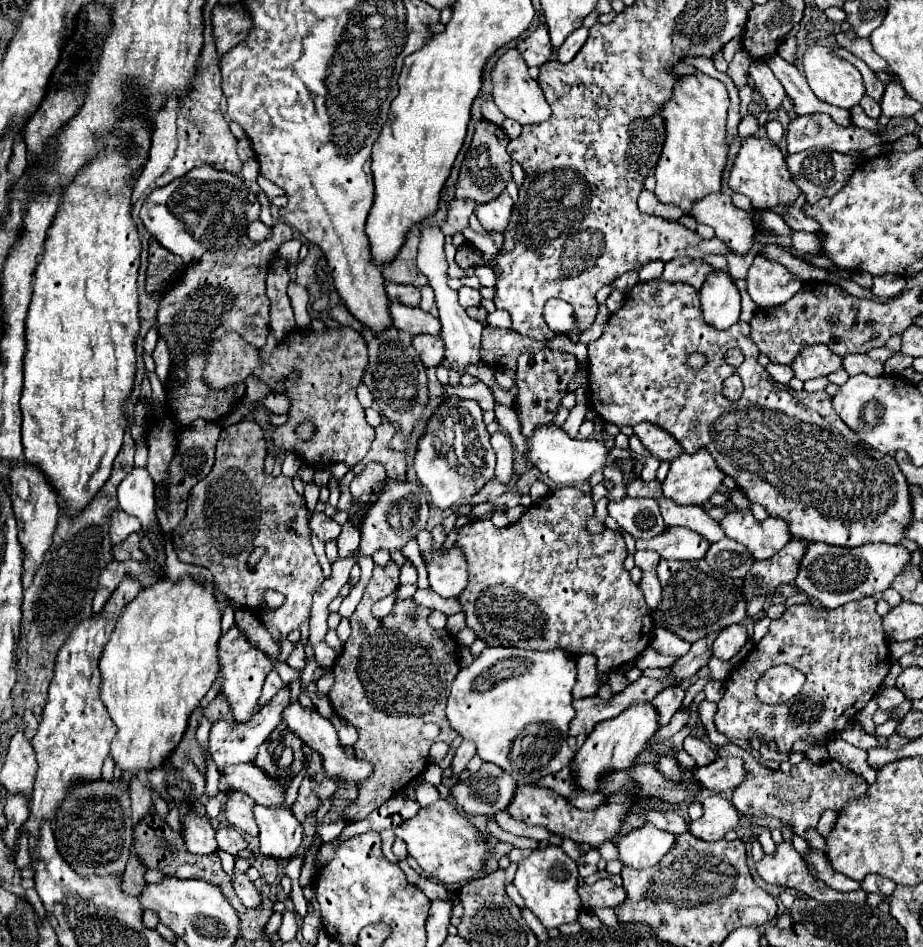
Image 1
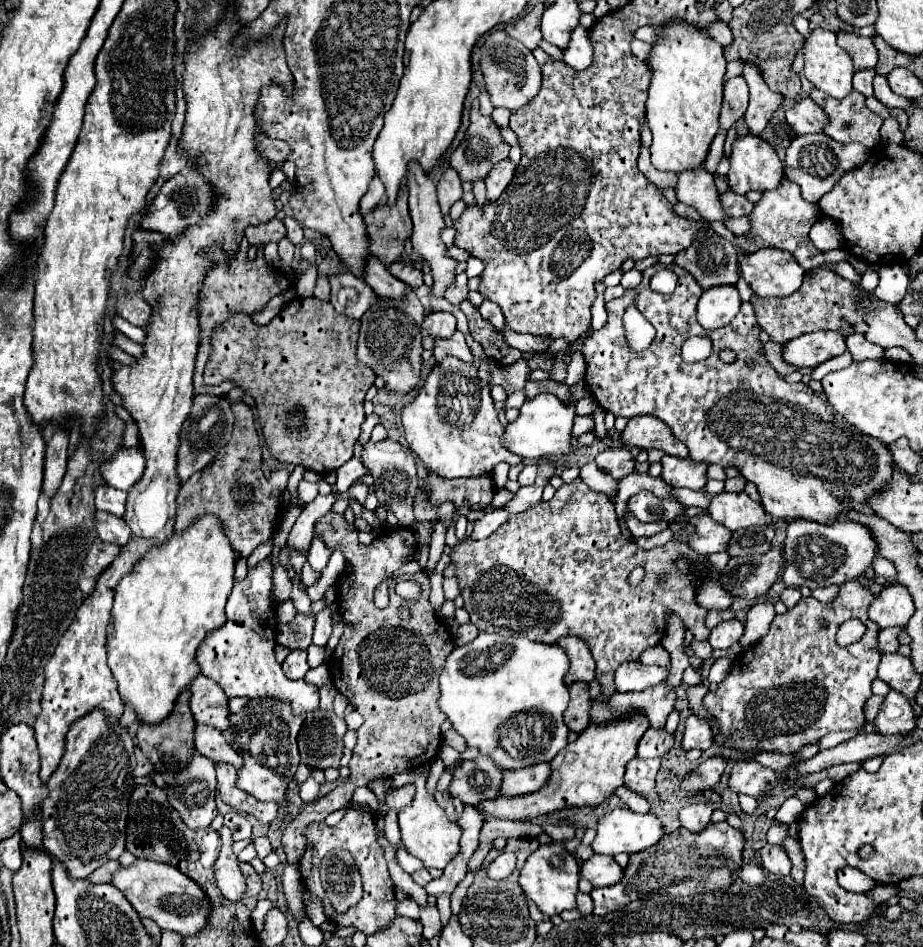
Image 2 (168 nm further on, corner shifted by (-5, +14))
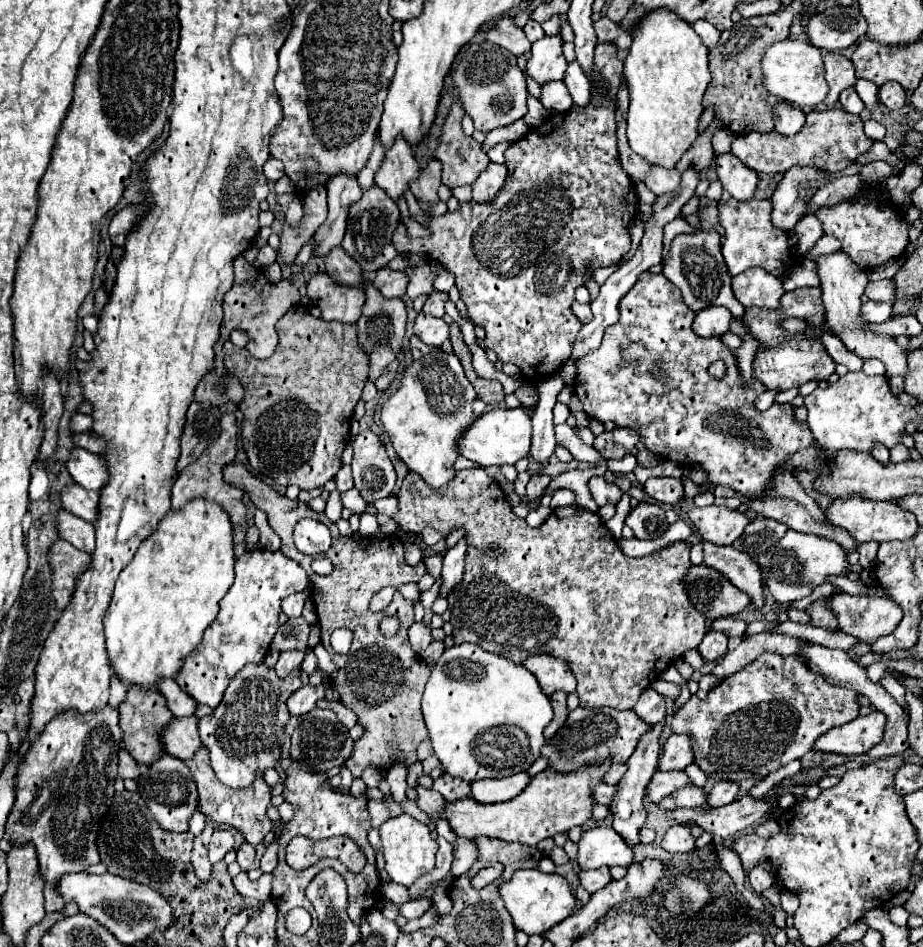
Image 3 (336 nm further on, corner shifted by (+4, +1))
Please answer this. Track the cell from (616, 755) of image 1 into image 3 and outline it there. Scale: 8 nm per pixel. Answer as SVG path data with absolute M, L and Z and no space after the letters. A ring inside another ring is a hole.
M610 757L602 763L582 765L580 769L568 773L548 767L546 771L532 777L530 785L526 787L526 791L522 791L522 795L518 795L518 799L494 805L482 805L474 799L460 799L458 803L446 805L446 819L450 819L450 825L454 827L454 833L458 837L478 839L485 836L504 841L520 841L524 845L538 845L546 837L568 833L568 829L576 825L586 825L592 819L594 787L602 783L610 767Z

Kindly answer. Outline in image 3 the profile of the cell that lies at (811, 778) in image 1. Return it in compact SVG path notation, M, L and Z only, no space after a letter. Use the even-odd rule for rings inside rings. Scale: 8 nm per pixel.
M722 781L722 783L718 783L718 785L712 787L712 791L708 793L708 799L710 799L712 807L722 807L722 805L728 805L728 803L736 801L738 793L740 793L738 783L734 783L734 781Z

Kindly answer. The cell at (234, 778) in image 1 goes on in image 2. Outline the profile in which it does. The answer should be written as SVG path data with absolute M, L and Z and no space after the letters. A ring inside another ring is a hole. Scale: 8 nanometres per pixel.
M195 724L195 750L213 762L227 762L235 768L241 766L241 756L225 742L223 734L207 724Z

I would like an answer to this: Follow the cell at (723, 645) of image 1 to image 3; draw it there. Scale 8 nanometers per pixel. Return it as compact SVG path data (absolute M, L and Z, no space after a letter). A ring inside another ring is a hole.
M708 631L702 643L698 645L698 653L706 661L718 661L722 655L726 655L726 645L728 645L728 637L724 633Z

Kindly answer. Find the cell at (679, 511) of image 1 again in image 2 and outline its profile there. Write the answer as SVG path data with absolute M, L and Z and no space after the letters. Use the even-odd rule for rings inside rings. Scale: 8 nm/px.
M631 472L629 476L623 476L617 480L617 486L619 486L619 494L617 494L617 502L615 502L615 510L617 510L617 516L623 518L625 514L625 506L627 506L627 498L631 498L633 494L641 492L641 490L647 490L647 492L653 492L661 498L671 498L671 486L663 482L663 478L653 478L649 474L639 474L639 472Z

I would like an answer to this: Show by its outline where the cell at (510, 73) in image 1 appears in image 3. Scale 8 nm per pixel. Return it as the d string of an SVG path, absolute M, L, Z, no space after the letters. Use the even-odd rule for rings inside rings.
M488 41L482 43L468 43L454 65L454 85L460 93L462 107L468 115L472 115L476 129L480 131L492 131L496 127L510 125L516 119L522 119L526 115L526 77L524 71L516 65L516 57L498 47L490 45Z

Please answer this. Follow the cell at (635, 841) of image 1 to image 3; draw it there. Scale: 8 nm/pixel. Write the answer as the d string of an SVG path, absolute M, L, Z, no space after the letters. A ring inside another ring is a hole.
M598 825L582 833L578 843L578 863L582 869L598 869L602 865L628 867L634 861L634 849L610 825Z

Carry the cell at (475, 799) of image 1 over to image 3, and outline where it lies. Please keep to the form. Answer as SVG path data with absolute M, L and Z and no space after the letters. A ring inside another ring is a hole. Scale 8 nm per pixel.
M444 773L440 779L434 781L434 791L442 793L442 797L444 797L448 803L454 803L454 801L464 799L464 797L472 797L470 783L458 779L458 777L452 777L452 775L448 775L448 773Z

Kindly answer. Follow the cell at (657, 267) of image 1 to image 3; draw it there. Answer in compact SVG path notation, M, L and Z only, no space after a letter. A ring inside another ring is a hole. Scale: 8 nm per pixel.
M676 217L674 221L670 221L666 227L664 227L664 237L663 237L663 262L667 259L670 243L676 235L680 235L680 233L698 233L700 229L696 229L694 225L690 225L686 219L682 219L682 217Z

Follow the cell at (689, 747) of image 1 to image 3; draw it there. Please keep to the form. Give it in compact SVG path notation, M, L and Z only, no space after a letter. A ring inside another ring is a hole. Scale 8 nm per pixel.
M672 733L664 745L664 755L658 763L660 771L672 771L672 769L684 769L686 765L694 763L694 751L690 737Z

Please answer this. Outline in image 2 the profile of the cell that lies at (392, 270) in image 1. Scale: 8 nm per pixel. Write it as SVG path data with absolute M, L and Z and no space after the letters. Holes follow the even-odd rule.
M401 186L395 204L379 204L363 216L369 234L369 252L385 266L401 260L403 242L411 236L413 224L407 208L407 188Z

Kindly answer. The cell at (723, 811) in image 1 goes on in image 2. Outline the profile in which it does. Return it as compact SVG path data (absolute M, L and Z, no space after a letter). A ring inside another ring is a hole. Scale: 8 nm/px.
M689 804L679 812L679 822L683 828L691 830L691 832L699 832L703 830L709 822L711 822L711 812L713 812L713 804Z

